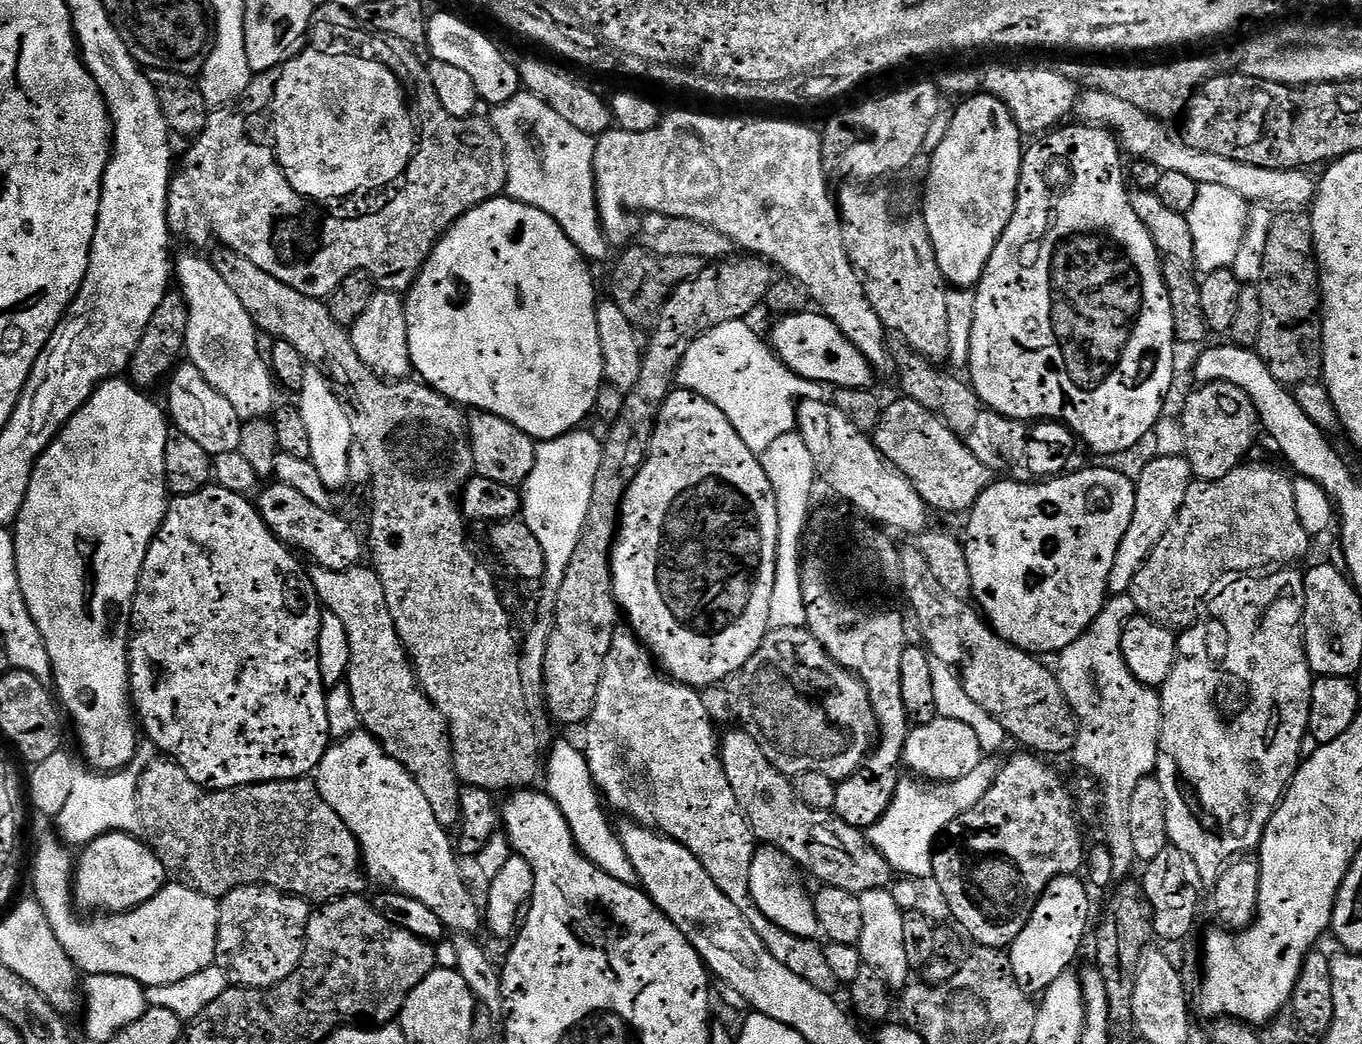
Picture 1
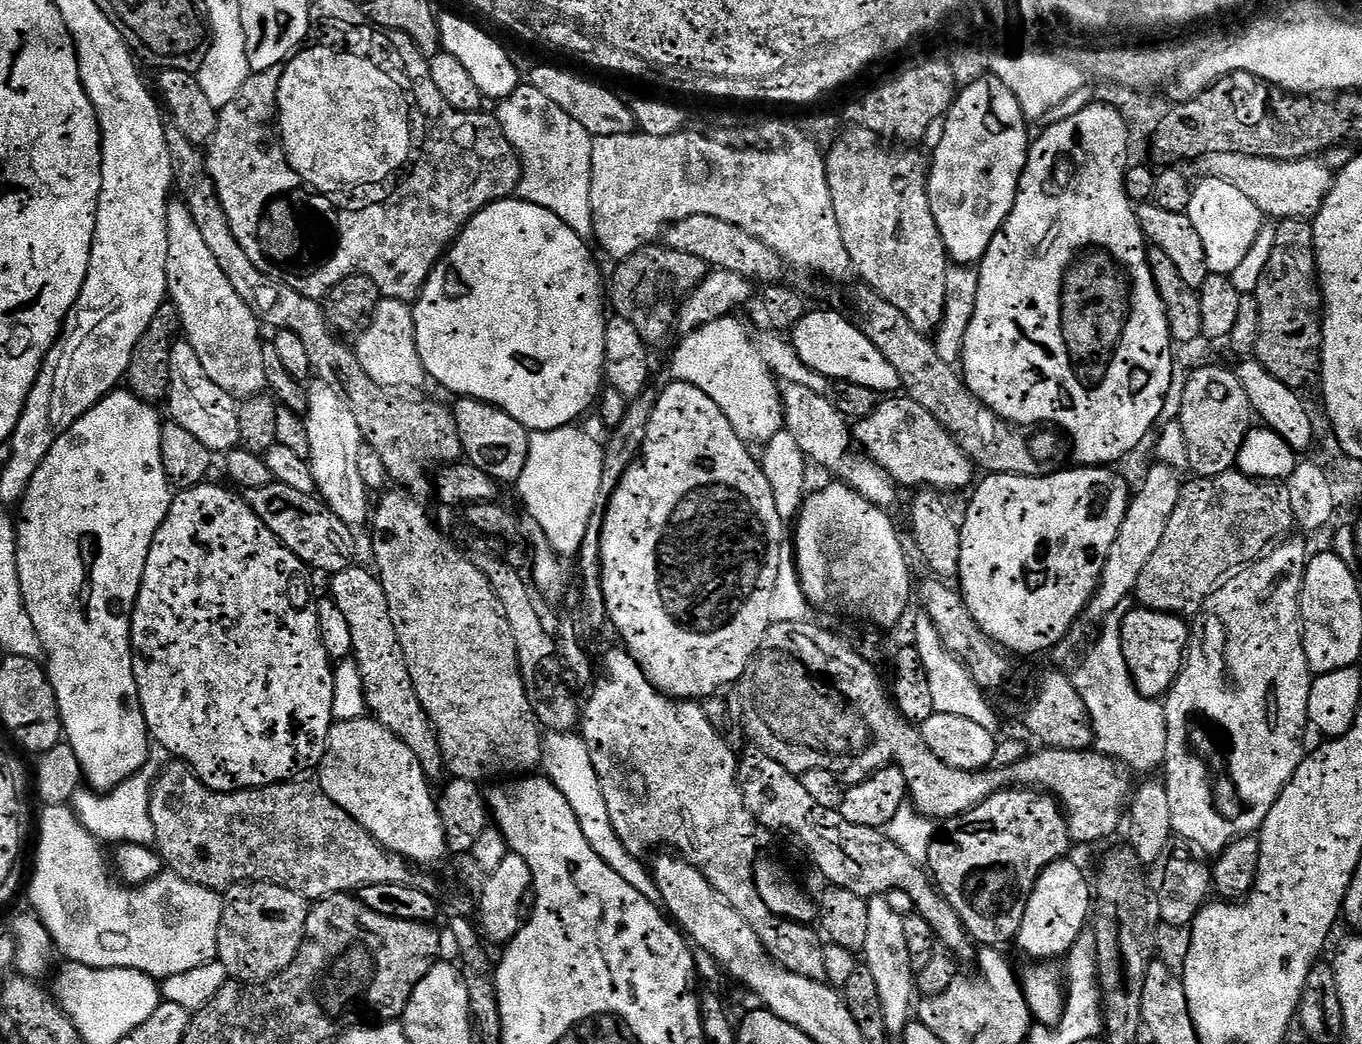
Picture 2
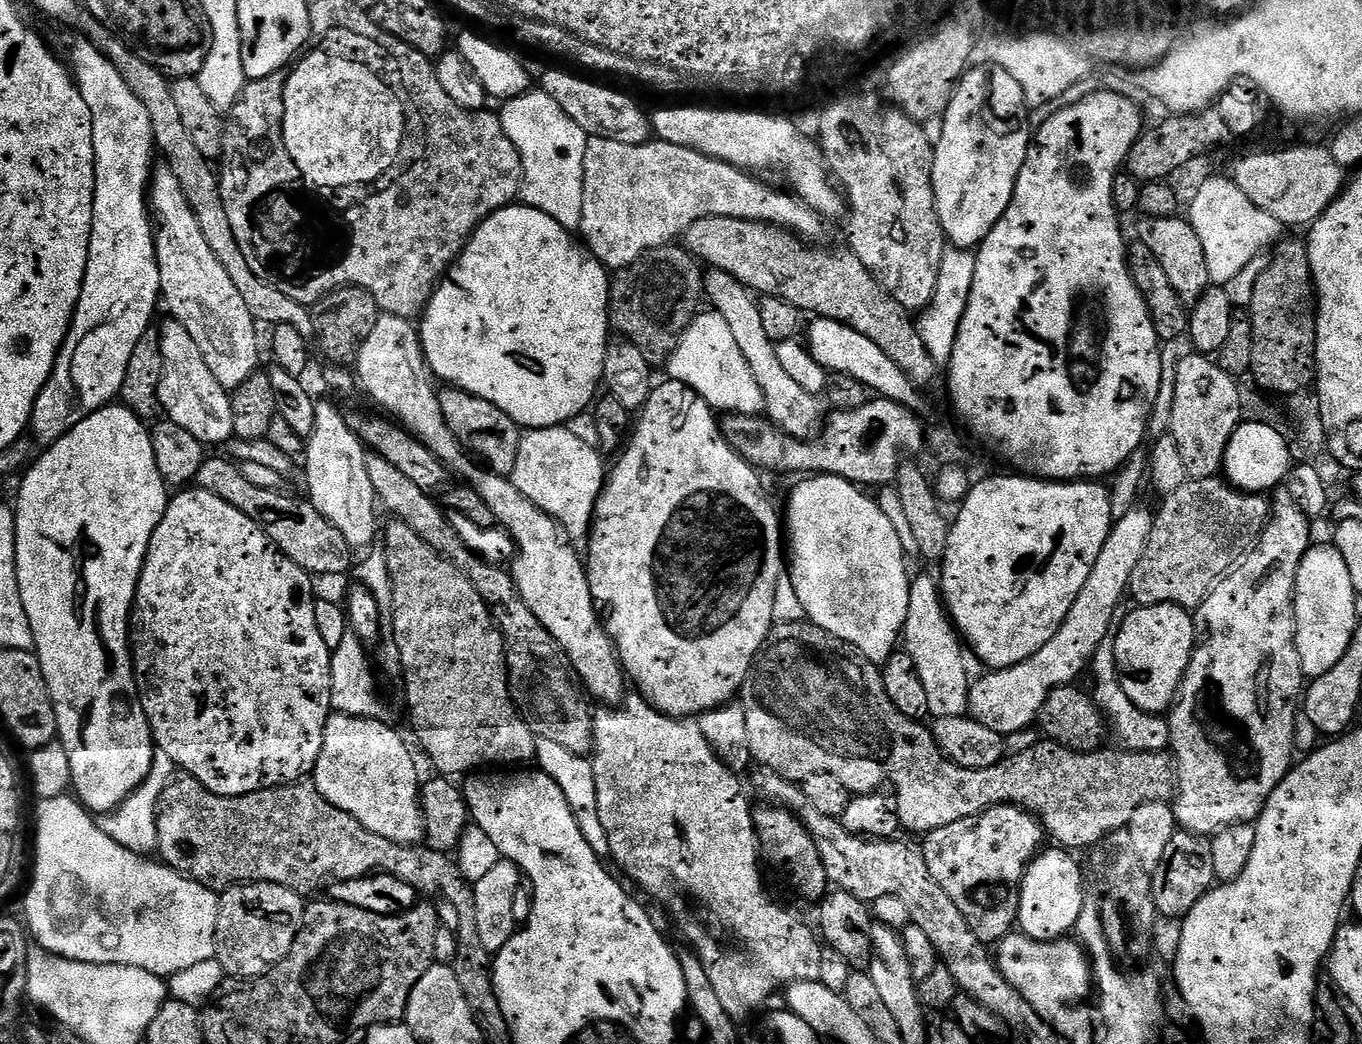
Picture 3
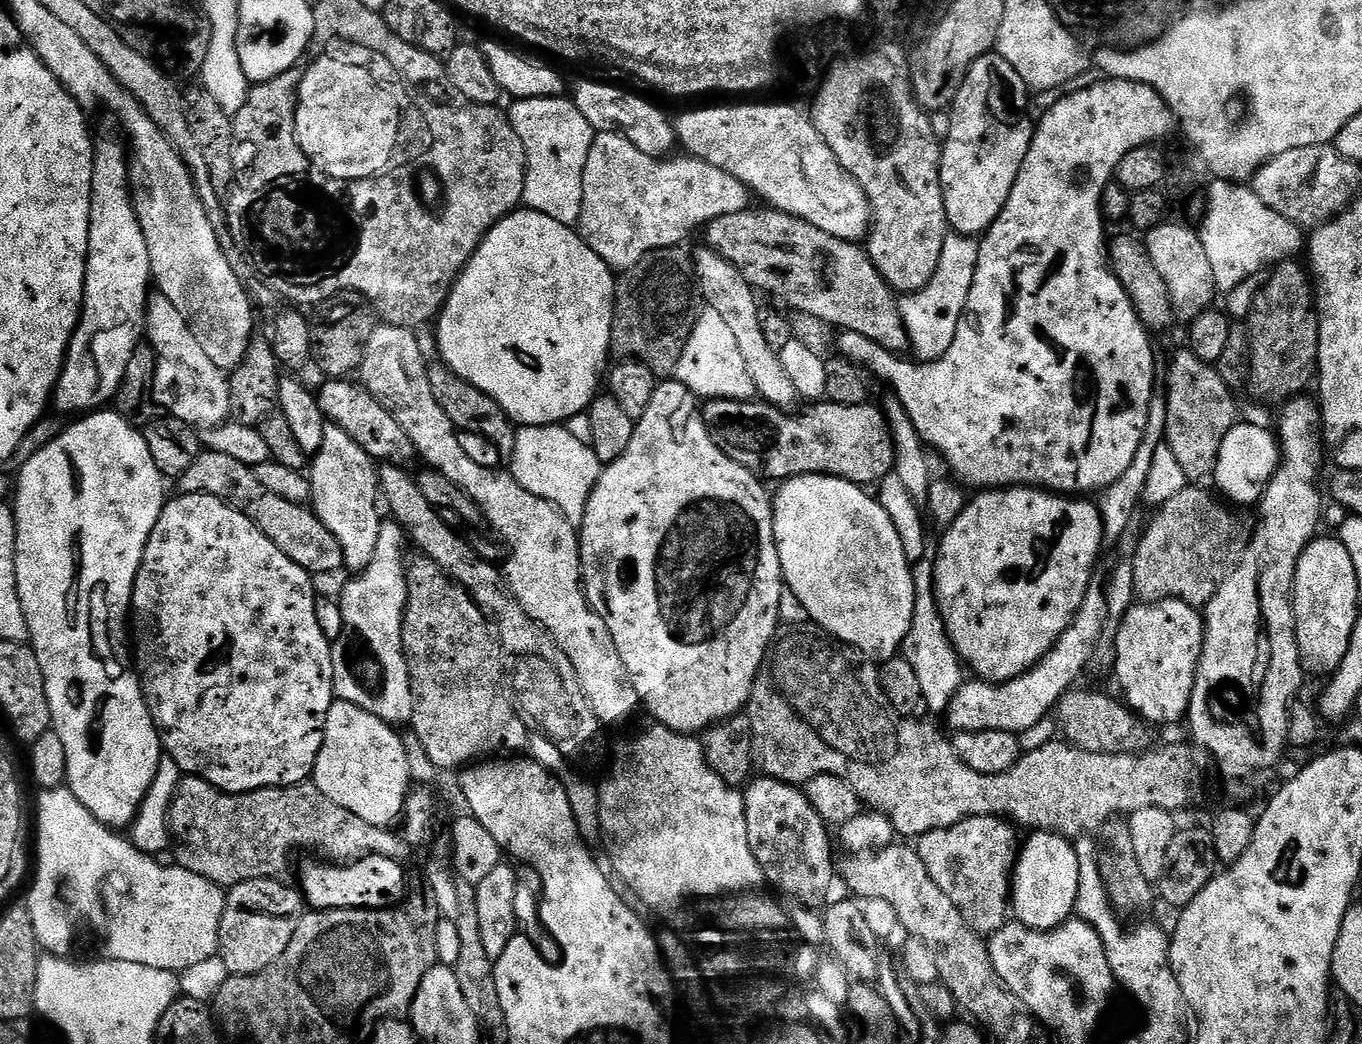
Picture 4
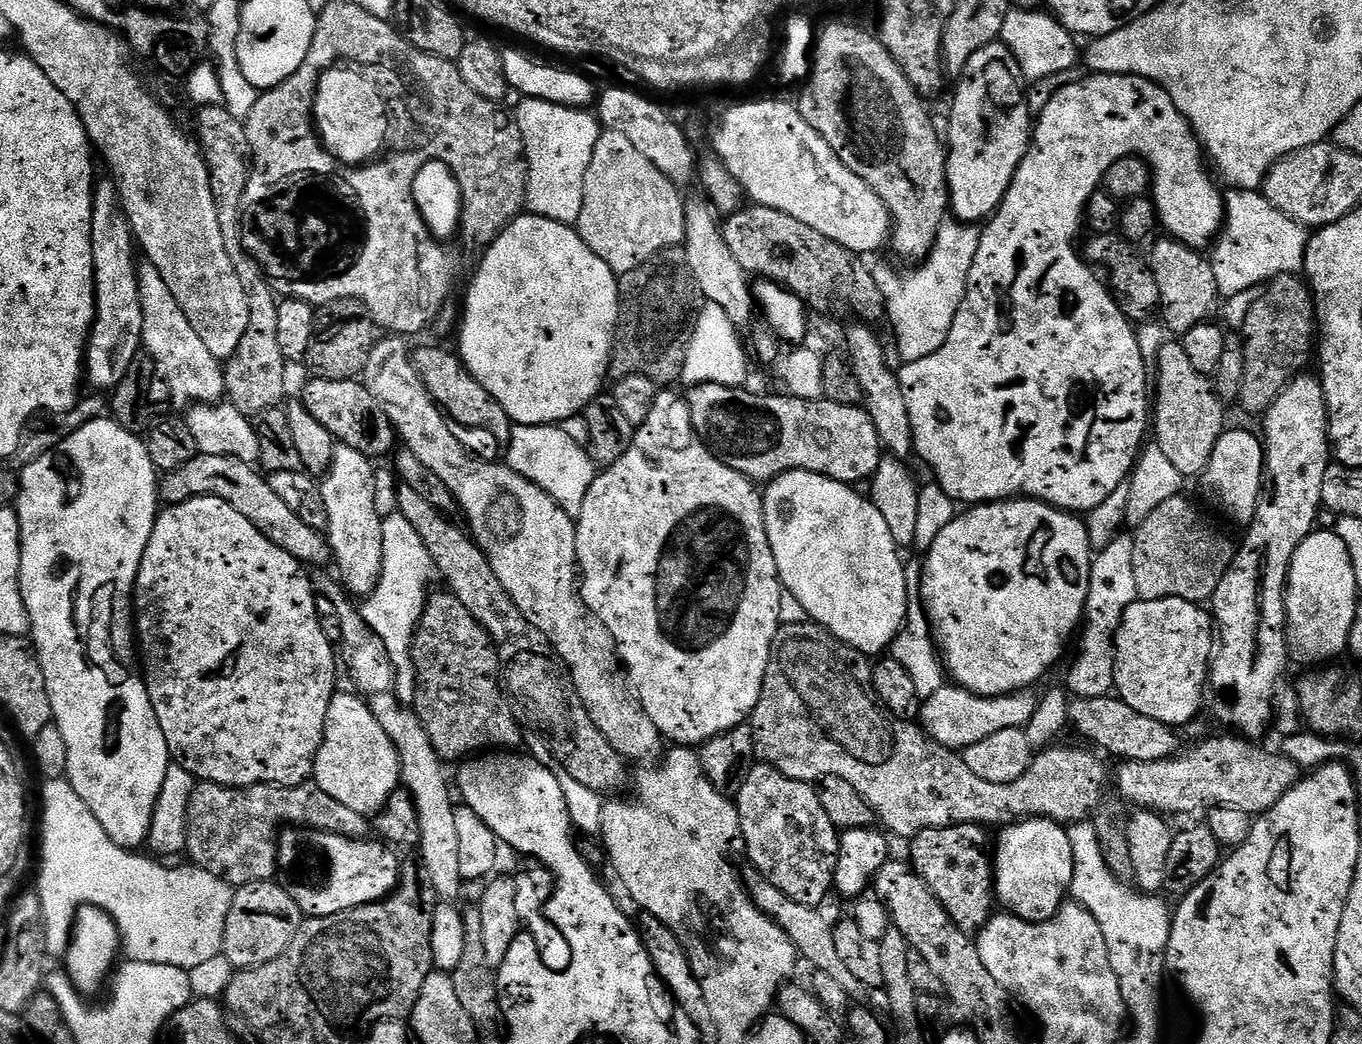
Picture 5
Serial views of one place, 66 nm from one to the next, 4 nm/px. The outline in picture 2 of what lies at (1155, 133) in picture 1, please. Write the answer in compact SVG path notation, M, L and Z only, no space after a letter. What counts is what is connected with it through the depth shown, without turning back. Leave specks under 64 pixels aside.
M1206 154L1203 158L1195 161L1194 168L1200 171L1201 177L1213 176L1222 178L1222 182L1230 182L1241 194L1246 194L1254 206L1264 213L1265 217L1273 221L1281 220L1308 220L1315 217L1324 199L1330 194L1334 179L1333 169L1320 158L1307 158L1304 160L1275 160L1274 158L1258 158L1257 156L1247 156L1246 154Z

